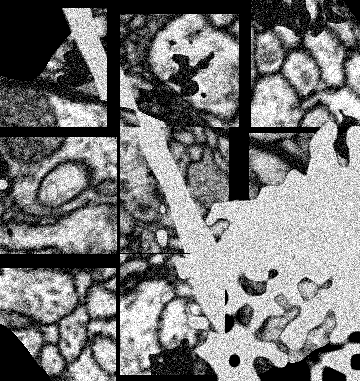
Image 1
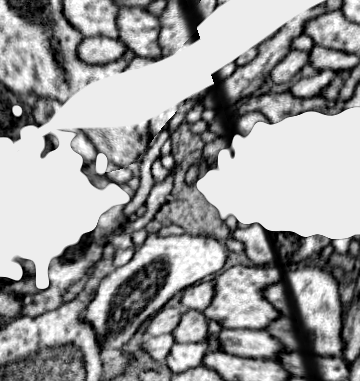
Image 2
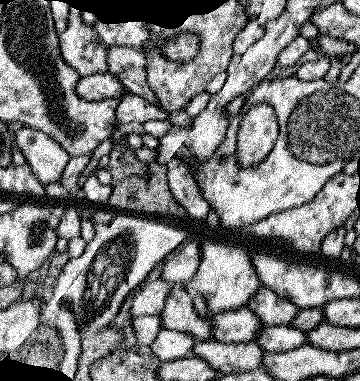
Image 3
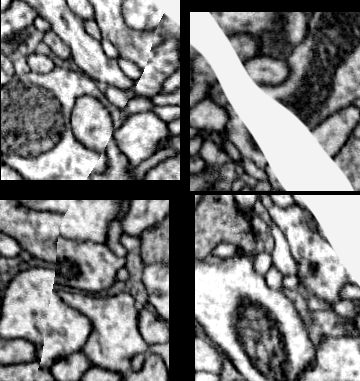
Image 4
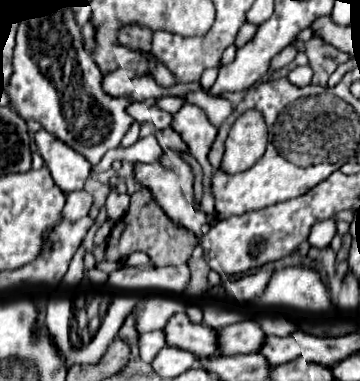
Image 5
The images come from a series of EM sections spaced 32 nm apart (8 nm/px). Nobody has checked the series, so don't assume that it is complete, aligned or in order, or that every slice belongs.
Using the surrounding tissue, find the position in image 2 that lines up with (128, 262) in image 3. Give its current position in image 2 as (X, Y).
(154, 290)

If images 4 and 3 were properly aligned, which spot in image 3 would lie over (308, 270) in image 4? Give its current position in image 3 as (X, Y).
(43, 235)

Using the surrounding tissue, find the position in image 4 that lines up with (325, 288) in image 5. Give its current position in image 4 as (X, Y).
(10, 282)

